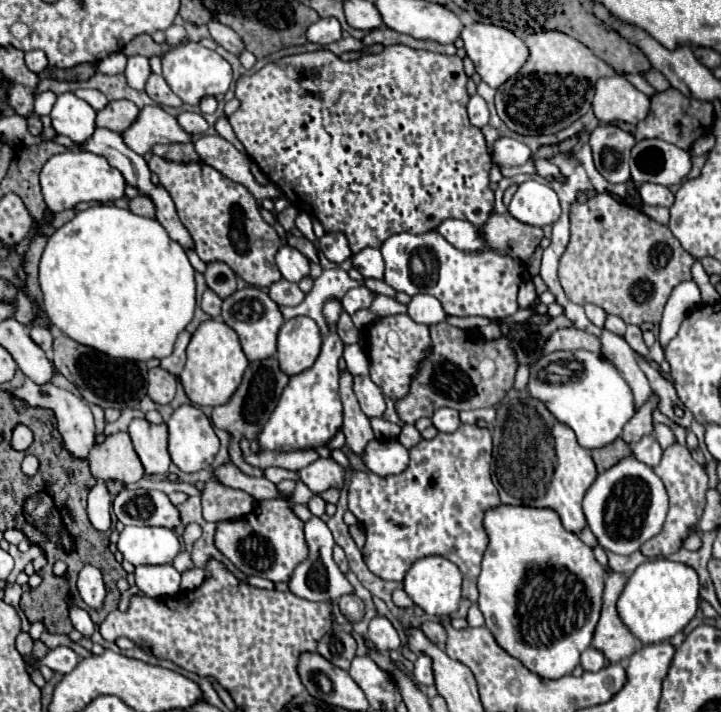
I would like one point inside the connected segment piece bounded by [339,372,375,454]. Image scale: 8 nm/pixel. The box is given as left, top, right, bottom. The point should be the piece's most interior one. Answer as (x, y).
(356, 427)

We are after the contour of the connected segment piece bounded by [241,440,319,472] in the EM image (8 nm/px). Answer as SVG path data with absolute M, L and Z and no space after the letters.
M241 440L241 448L245 454L245 460L257 468L269 468L269 466L279 466L291 472L299 472L305 464L309 466L311 462L315 462L319 458L319 454L315 450L291 450L291 452L263 452L261 456L255 456L249 452L249 444L245 440Z

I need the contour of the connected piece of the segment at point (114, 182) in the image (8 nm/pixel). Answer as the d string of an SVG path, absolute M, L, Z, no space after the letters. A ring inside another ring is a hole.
M63 152L47 160L41 170L41 190L45 204L53 212L75 208L81 202L115 202L125 196L125 178L107 158L93 152Z

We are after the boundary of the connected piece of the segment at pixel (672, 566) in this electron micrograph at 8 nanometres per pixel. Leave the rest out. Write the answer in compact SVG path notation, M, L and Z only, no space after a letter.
M657 558L641 564L627 580L617 602L617 612L625 626L643 642L657 644L681 632L699 610L699 576L681 562Z

